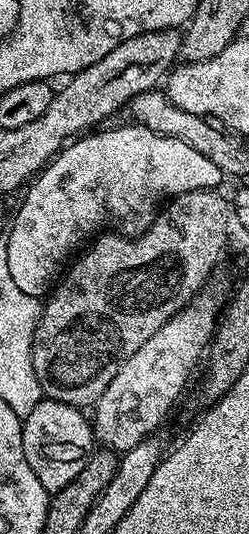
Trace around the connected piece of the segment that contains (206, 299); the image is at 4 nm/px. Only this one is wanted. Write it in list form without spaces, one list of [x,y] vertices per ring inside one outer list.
[[[203,289],[190,298],[188,305],[179,309],[167,323],[160,325],[160,329],[156,329],[156,333],[152,333],[152,337],[148,337],[148,341],[144,341],[144,345],[140,345],[136,353],[132,353],[132,357],[121,360],[116,377],[108,381],[108,389],[104,389],[104,393],[92,408],[94,438],[103,448],[115,453],[125,453],[155,434],[154,430],[165,421],[166,414],[174,407],[174,402],[181,397],[198,358],[200,363],[207,354],[223,311],[224,297],[222,301],[221,293]]]

